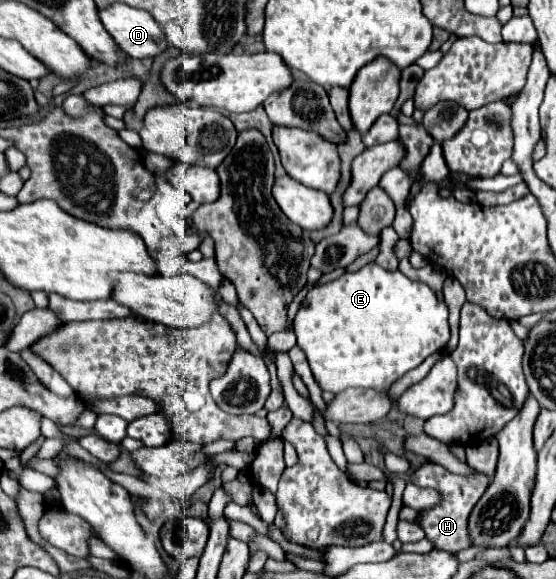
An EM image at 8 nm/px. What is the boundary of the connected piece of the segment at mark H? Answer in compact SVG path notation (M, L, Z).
M428 463L428 465L420 467L410 479L418 487L432 487L442 493L440 505L420 513L420 527L426 531L426 537L436 545L436 549L456 553L456 551L472 547L472 539L468 537L468 517L470 517L474 505L480 501L480 497L488 489L490 479L482 473L460 477L436 463Z

